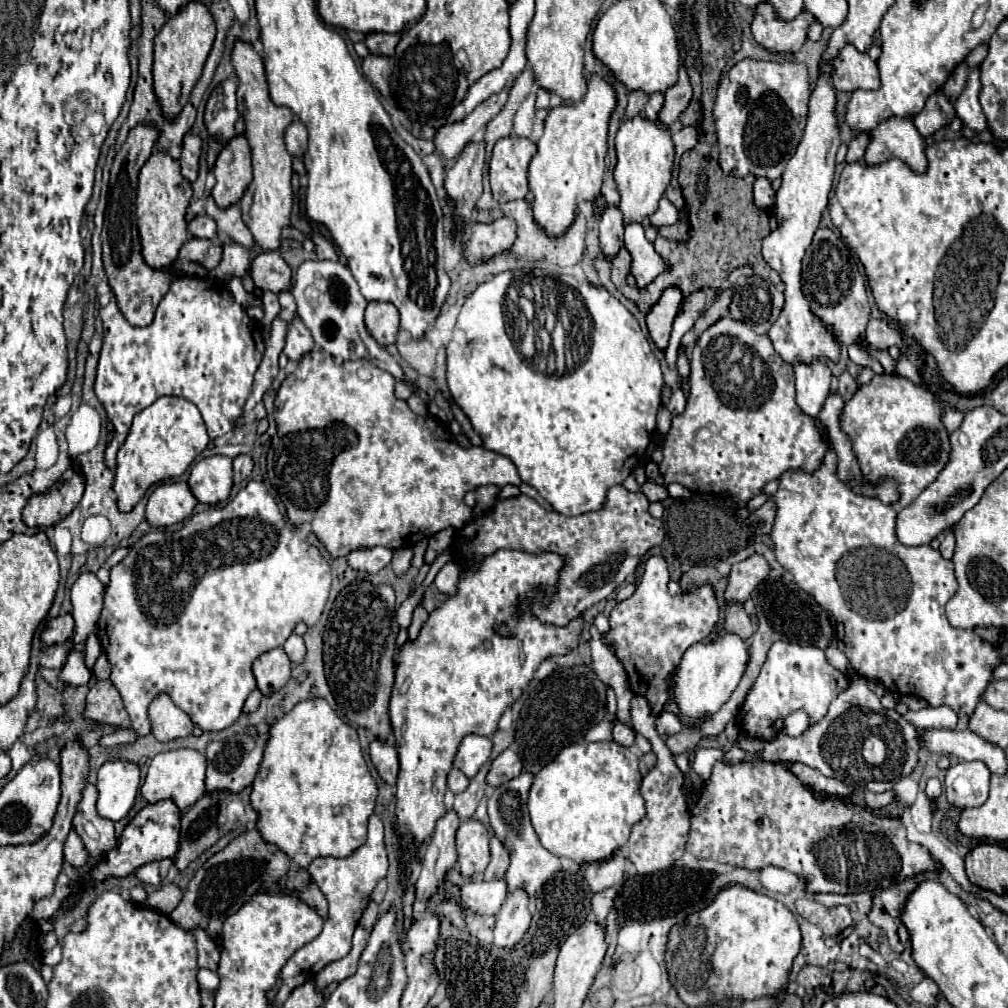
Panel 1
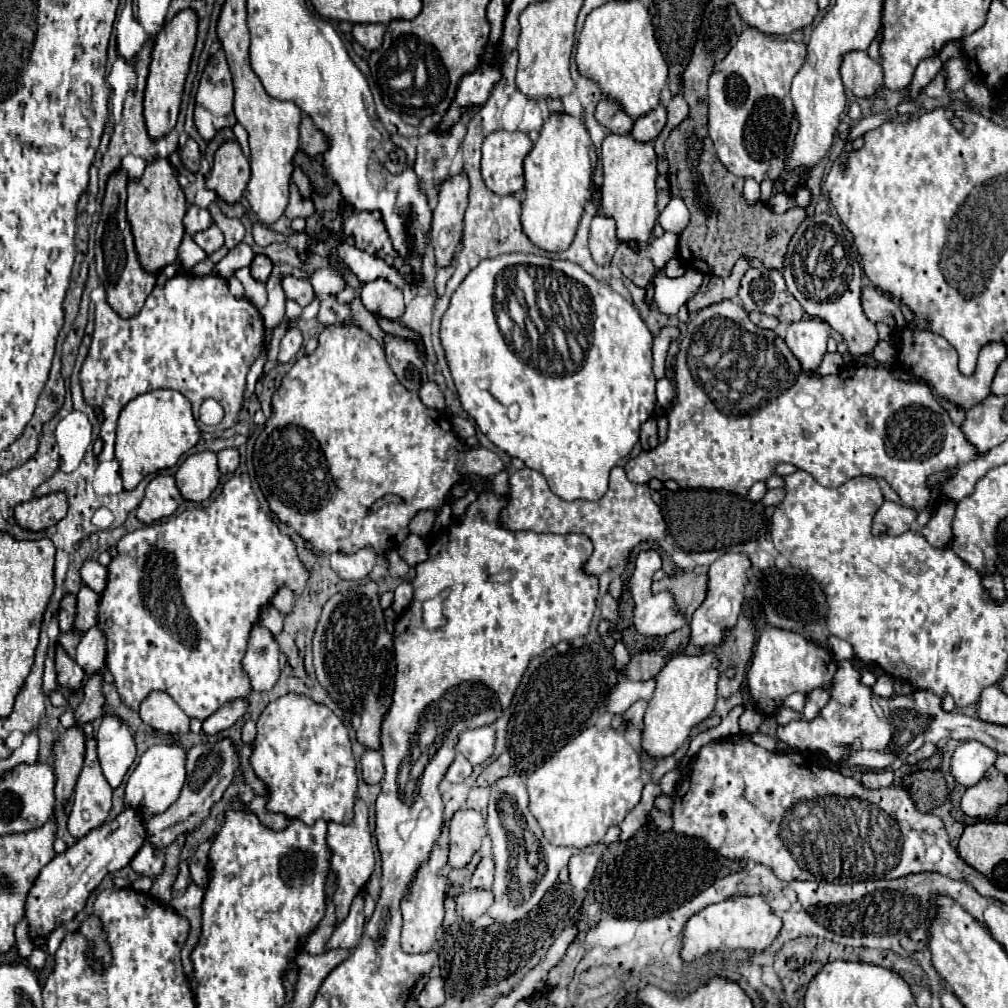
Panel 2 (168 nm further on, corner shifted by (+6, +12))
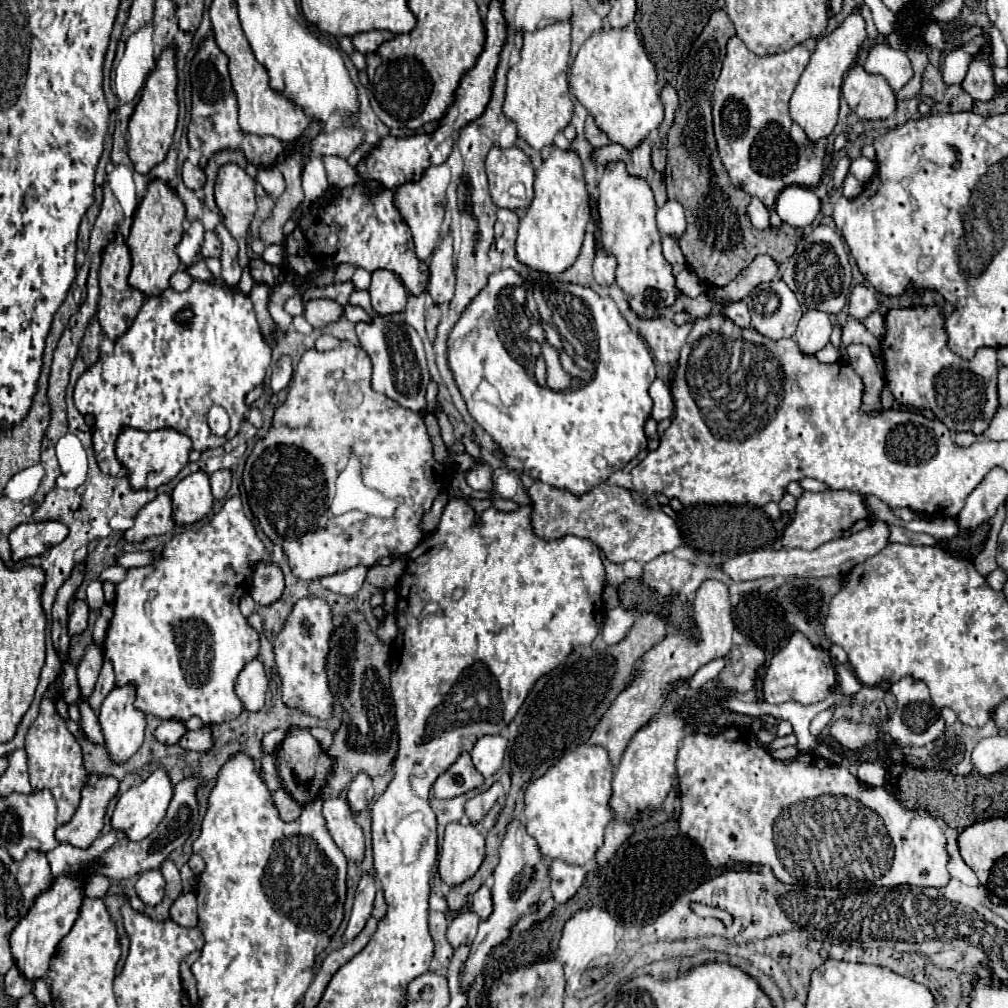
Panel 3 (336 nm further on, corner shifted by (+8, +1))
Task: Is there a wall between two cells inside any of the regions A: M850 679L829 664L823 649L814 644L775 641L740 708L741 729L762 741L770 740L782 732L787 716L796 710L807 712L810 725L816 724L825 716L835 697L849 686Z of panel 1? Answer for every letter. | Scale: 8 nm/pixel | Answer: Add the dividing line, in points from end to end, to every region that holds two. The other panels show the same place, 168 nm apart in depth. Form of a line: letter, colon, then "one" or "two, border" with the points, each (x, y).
A: one

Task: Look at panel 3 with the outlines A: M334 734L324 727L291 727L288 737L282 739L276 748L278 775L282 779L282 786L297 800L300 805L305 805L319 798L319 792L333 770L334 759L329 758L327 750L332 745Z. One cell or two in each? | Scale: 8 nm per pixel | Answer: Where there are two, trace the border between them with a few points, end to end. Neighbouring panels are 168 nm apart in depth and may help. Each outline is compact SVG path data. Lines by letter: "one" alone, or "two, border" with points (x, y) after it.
A: two, border (308, 728), (308, 732), (326, 752)

